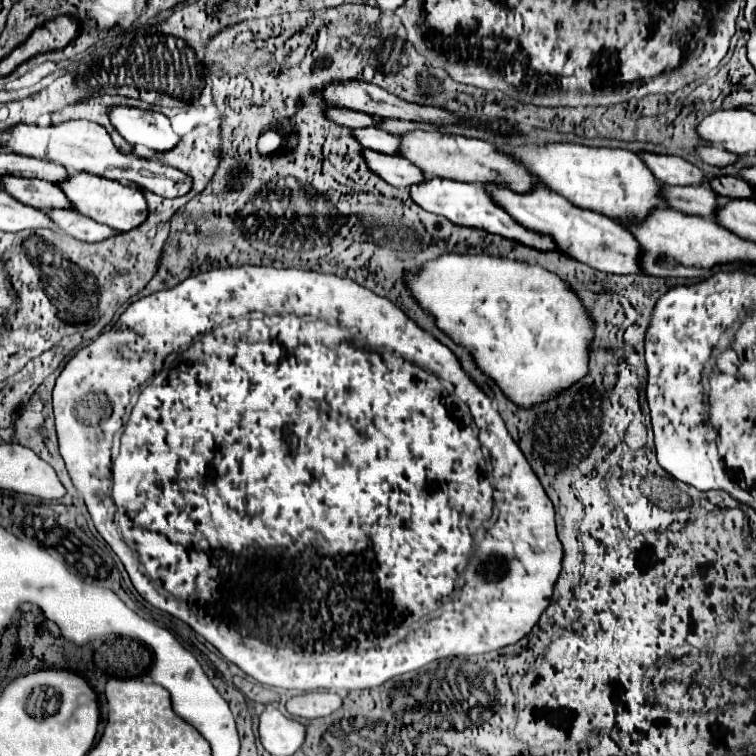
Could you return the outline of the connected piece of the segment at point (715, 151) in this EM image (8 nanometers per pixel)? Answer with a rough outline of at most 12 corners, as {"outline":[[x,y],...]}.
{"outline":[[698,145],[696,155],[704,163],[730,165],[736,155],[722,147]]}

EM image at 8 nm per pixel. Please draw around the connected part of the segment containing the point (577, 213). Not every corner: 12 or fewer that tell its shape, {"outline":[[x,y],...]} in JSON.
{"outline":[[542,183],[480,185],[516,223],[598,271],[640,273],[638,241]]}

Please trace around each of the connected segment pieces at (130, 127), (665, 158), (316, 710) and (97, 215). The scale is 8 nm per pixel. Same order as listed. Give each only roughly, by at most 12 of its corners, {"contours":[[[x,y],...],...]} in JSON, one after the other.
{"contours":[[[130,105],[106,109],[130,143],[168,151],[178,143],[166,115]],[[638,153],[668,185],[706,183],[706,175],[676,155]],[[330,691],[292,695],[286,711],[314,719],[334,713],[342,699]],[[114,179],[58,183],[78,213],[130,231],[146,219],[142,191]]]}

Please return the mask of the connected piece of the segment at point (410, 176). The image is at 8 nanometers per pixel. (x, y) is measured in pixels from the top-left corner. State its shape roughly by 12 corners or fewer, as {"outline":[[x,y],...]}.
{"outline":[[362,149],[368,169],[392,187],[410,187],[422,171],[400,155]]}

